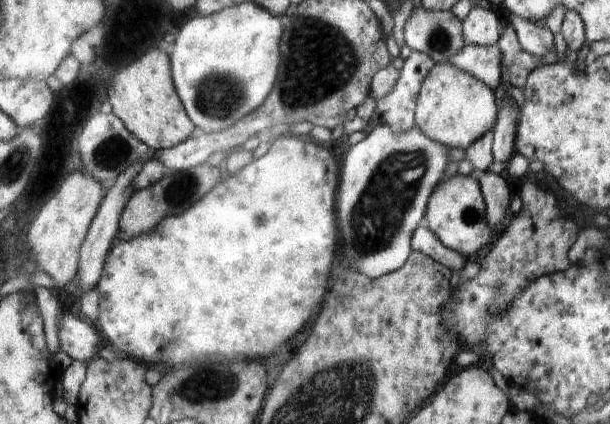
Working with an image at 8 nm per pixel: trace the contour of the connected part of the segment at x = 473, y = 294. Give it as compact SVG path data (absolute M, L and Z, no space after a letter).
M527 180L520 189L519 196L522 199L521 211L517 215L511 215L511 220L505 226L504 231L495 236L491 251L481 261L482 268L479 275L460 283L454 289L453 297L450 299L448 306L444 307L445 327L448 330L455 331L455 335L462 341L465 339L467 344L475 345L475 343L479 343L483 339L483 331L486 331L487 337L488 323L495 316L507 313L513 307L513 301L537 278L565 271L571 265L567 253L577 239L579 227L571 221L571 218L567 219L567 217L561 215L561 209L557 205L555 195L537 187L535 181L531 183Z

